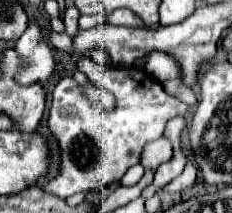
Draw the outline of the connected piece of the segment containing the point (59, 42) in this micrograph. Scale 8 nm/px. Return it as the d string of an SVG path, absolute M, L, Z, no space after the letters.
M53 31L50 32L50 41L52 45L58 50L70 52L72 49L72 38L67 33L62 33L62 37L57 37Z

